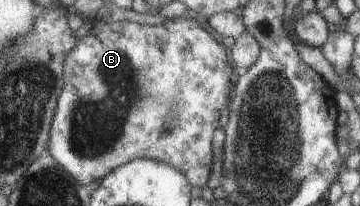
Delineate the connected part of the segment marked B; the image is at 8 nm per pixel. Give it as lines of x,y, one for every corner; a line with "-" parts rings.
186,17
168,19
161,24
148,25
122,20
104,24
96,22
92,31
84,36
78,46
67,54
64,66
65,86
60,94
59,106
56,108
55,122
52,124
51,146
46,153
53,157
62,167
72,174
82,185
88,186
94,181
100,181
111,174
112,171
131,162
136,158
154,158
161,162
172,164
184,175
194,187
204,187
211,178
215,161
214,137
222,121
224,109
231,103
231,95
236,83
236,69
230,60
230,49
224,46
202,19
191,20

